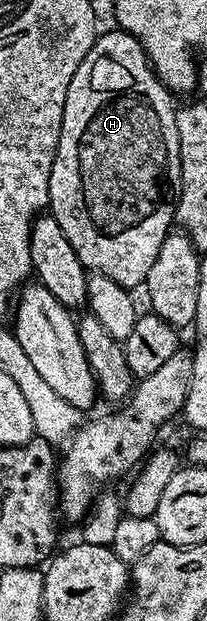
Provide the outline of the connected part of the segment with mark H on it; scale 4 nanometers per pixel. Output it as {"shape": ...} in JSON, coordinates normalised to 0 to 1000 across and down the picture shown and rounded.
{"shape":[[[585,48],[551,52],[498,50],[454,66],[444,81],[386,100],[367,119],[348,119],[348,132],[329,132],[329,158],[309,158],[309,190],[290,203],[280,240],[251,261],[242,282],[237,346],[290,357],[290,370],[309,370],[309,383],[348,390],[348,403],[367,403],[367,415],[386,415],[396,427],[440,440],[478,438],[541,454],[647,467],[657,461],[700,459],[715,435],[734,435],[734,422],[754,422],[754,409],[773,409],[773,396],[792,390],[802,375],[826,372],[845,359],[841,335],[860,330],[860,303],[870,301],[870,222],[850,222],[850,166],[845,156],[783,129],[744,118],[744,105],[725,101],[676,68],[638,55]]]}

